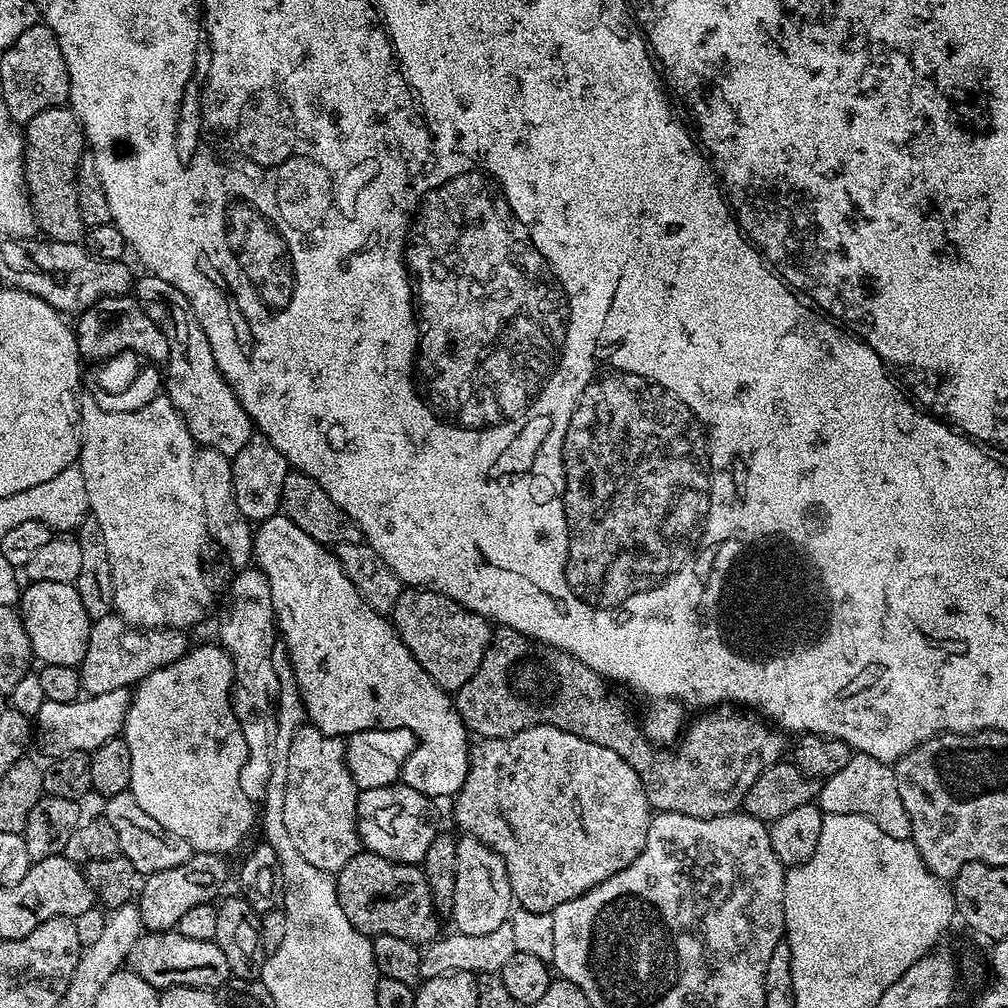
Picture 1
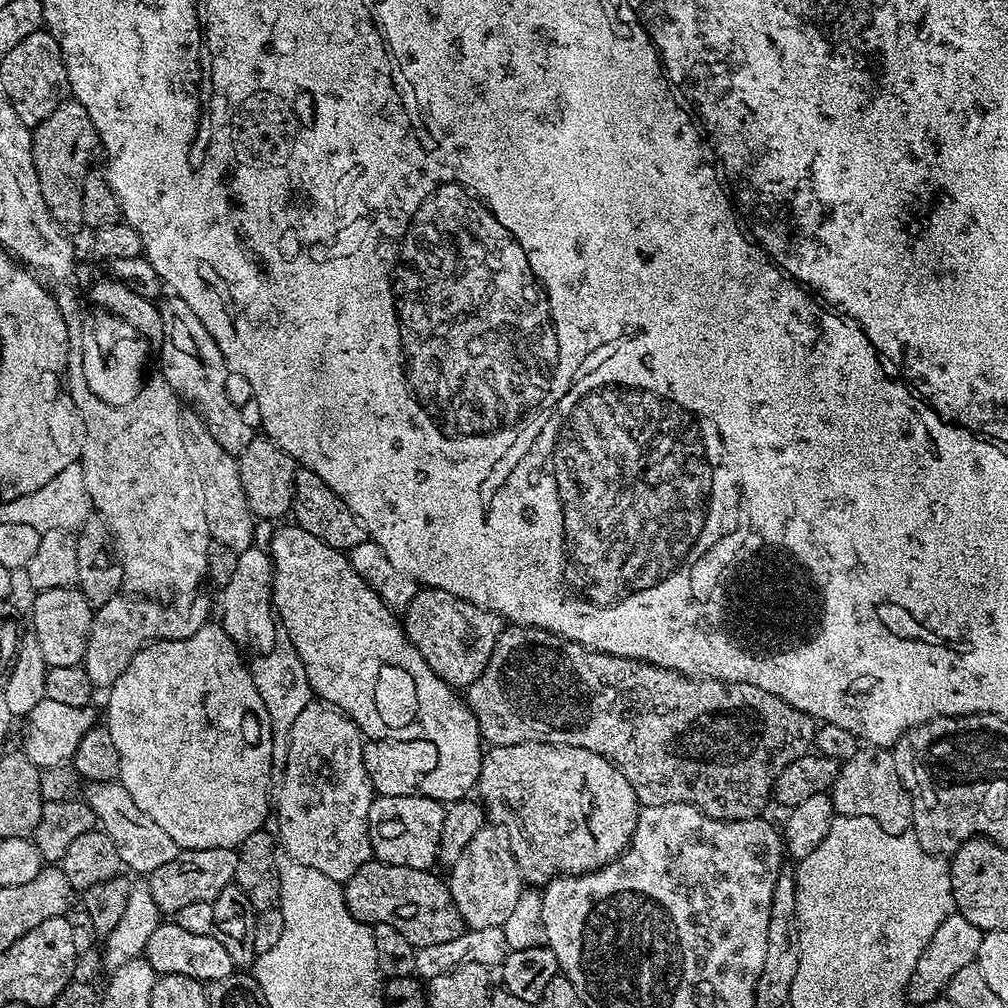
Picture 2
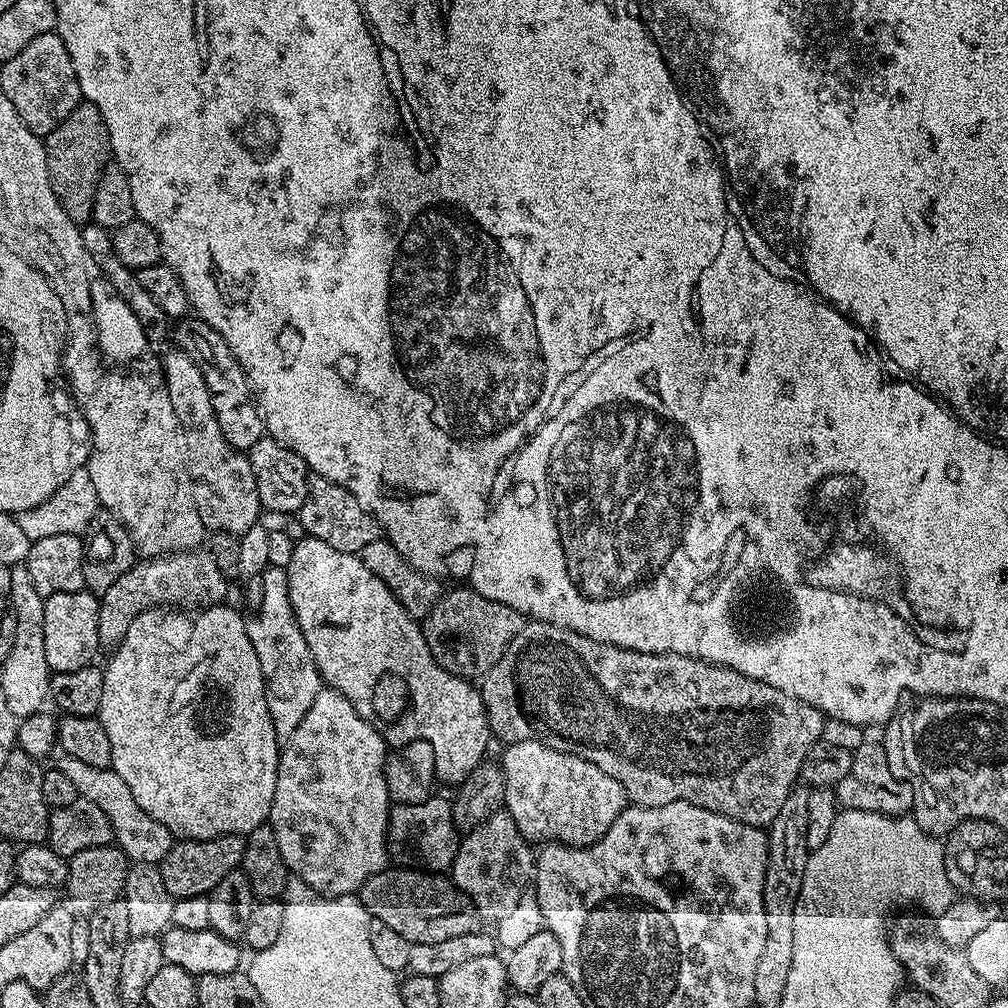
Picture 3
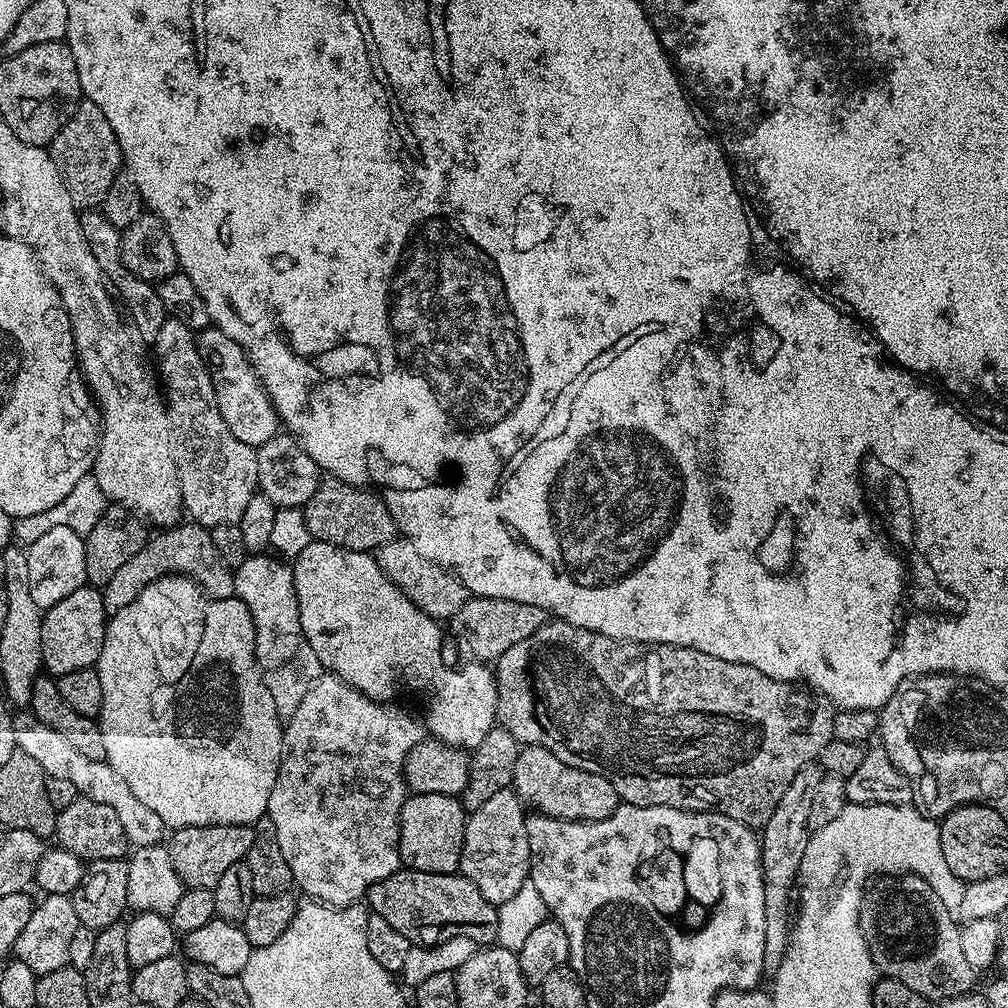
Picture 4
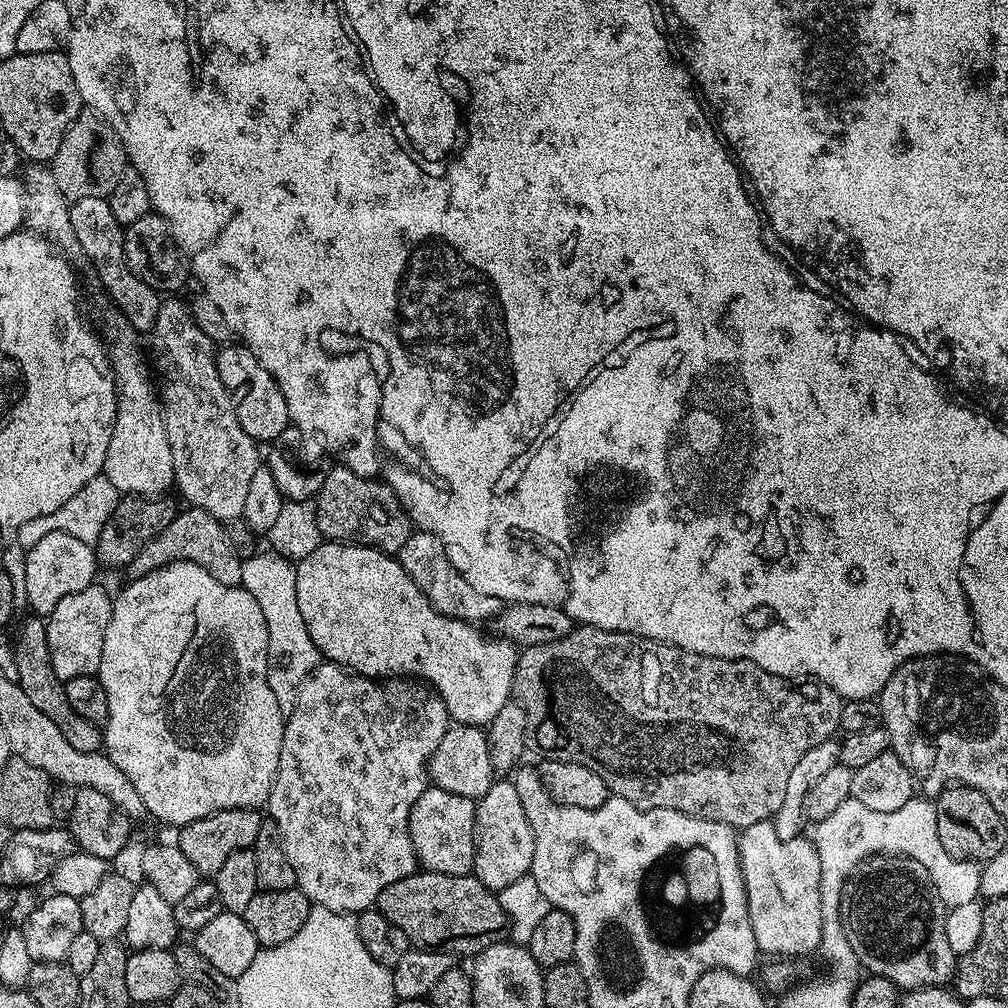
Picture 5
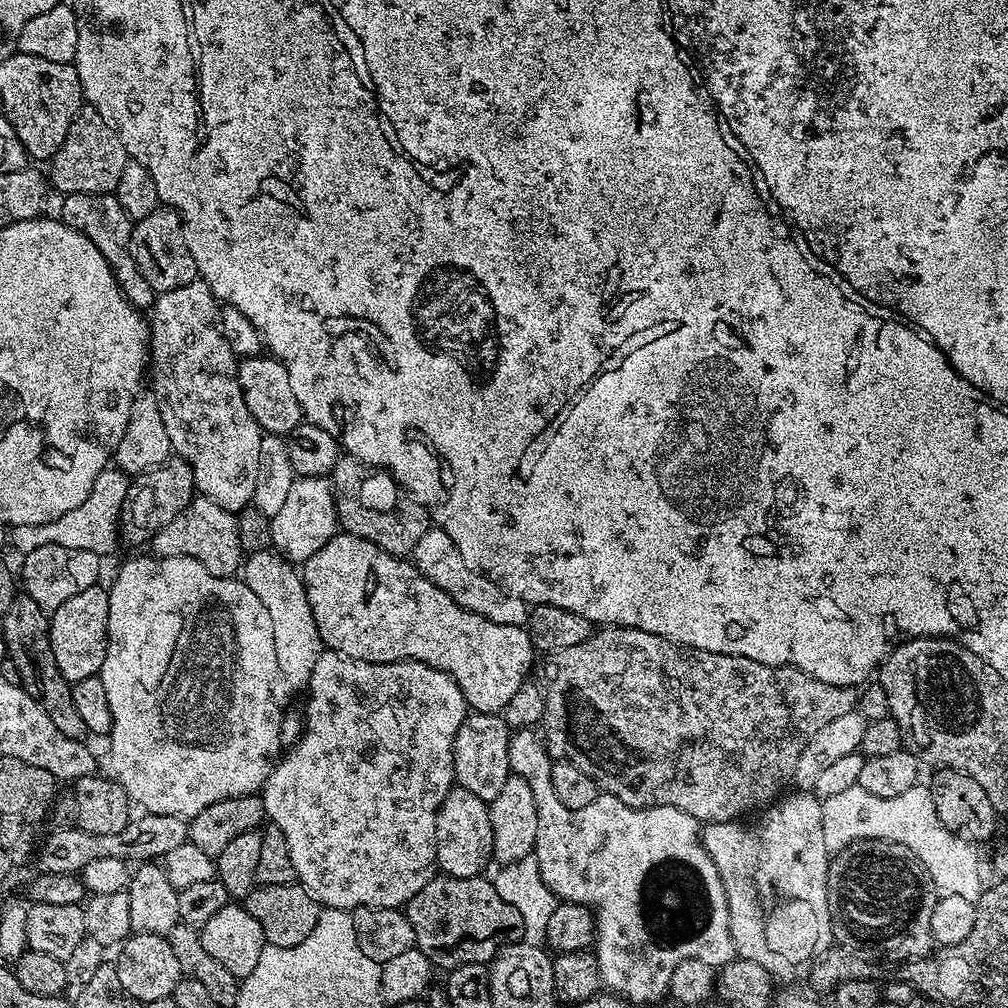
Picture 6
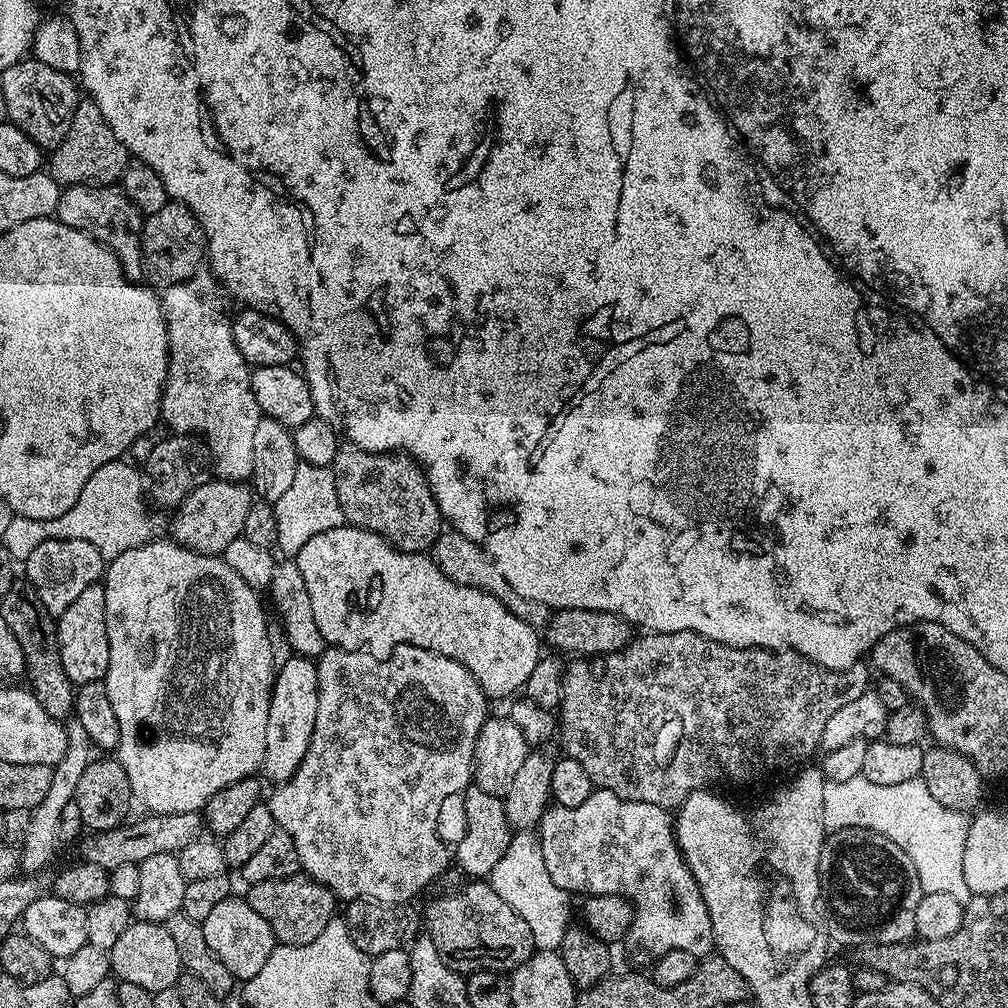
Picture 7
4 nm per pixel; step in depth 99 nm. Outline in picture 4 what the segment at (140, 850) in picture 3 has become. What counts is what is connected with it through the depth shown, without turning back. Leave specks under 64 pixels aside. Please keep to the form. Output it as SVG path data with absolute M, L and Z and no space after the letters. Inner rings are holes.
M39 722L31 723L16 724L16 747L19 751L30 754L30 758L34 758L34 762L38 762L38 766L42 766L45 776L67 778L80 796L110 806L110 810L114 810L114 814L118 814L118 822L122 822L122 830L133 849L154 846L165 839L166 825L162 822L162 818L158 818L158 814L154 814L154 810L149 810L130 791L130 786L126 786L126 781L108 765L107 760L86 758L86 754L74 750L74 746L70 746L70 742L66 742L66 738L62 738L62 734L50 730L50 726Z

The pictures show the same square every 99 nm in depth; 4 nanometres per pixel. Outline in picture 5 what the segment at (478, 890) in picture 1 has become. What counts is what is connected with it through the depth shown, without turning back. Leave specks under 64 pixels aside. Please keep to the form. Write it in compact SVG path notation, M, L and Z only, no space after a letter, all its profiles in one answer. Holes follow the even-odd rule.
M497 779L476 805L476 853L472 872L498 894L510 886L510 882L518 882L518 878L529 875L533 862L534 834L526 810L522 810L522 798L518 796L518 790L514 790L511 779Z

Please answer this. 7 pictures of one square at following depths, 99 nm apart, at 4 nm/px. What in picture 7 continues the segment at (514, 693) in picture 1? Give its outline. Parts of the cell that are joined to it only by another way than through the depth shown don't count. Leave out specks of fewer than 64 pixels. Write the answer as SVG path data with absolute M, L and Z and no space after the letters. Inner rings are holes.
M657 632L657 633L655 633L655 634L640 634L640 635L637 635L637 636L636 636L636 637L635 637L635 638L633 638L633 639L631 639L631 640L629 640L629 642L628 642L628 645L626 645L626 646L625 646L625 648L623 648L623 649L622 649L622 651L620 651L620 652L613 652L613 653L612 653L612 655L611 655L611 656L606 656L606 657L603 657L603 660L602 660L602 664L604 664L604 668L605 668L605 672L604 672L604 673L602 673L602 674L601 674L601 676L595 676L595 674L594 674L594 673L592 673L592 672L591 672L591 670L590 670L590 669L588 669L588 668L587 668L587 666L586 666L586 665L584 665L584 664L587 664L587 663L584 663L584 662L572 662L572 664L571 664L571 663L569 663L569 664L568 664L568 665L567 665L567 667L565 667L565 670L564 670L564 684L563 684L563 686L561 686L561 688L560 688L560 703L559 703L559 705L558 705L558 740L561 740L561 742L562 742L562 743L564 743L564 748L565 748L565 750L566 750L566 751L568 751L568 752L565 752L565 753L566 753L566 756L567 756L567 759L569 759L569 760L576 760L576 761L577 761L577 762L578 762L578 766L582 766L582 770L586 770L586 774L587 774L587 775L588 775L588 777L590 777L590 779L592 779L592 782L593 782L593 785L595 785L595 787L596 787L596 788L597 788L597 789L600 789L600 790L603 790L603 791L605 791L605 792L613 792L613 793L614 793L614 794L618 794L618 798L622 798L622 799L623 799L623 800L633 800L633 801L634 801L634 802L650 802L650 803L651 803L651 804L653 804L653 805L654 805L654 806L658 806L658 807L659 807L659 808L667 808L667 809L669 809L669 810L675 810L675 809L677 809L677 808L679 808L679 806L680 806L680 803L681 803L681 802L682 802L682 801L684 801L684 800L685 800L685 799L686 799L686 797L688 797L688 795L689 795L689 794L691 794L691 792L702 792L702 791L705 791L705 790L712 790L712 789L715 789L715 788L716 788L716 787L717 787L717 786L716 786L716 785L715 785L715 784L720 784L720 783L722 783L722 782L723 782L723 780L729 780L729 782L730 782L730 783L732 783L732 784L756 784L756 783L758 783L758 782L759 782L759 780L760 780L760 779L762 779L762 778L763 778L763 776L768 776L768 775L770 775L770 774L771 774L771 772L780 772L780 771L782 771L782 770L783 770L783 768L792 768L792 767L794 767L794 766L795 766L795 764L800 764L800 763L801 763L801 764L800 764L800 765L803 765L803 764L804 764L804 763L805 763L805 762L808 762L808 761L804 761L804 762L803 762L803 760L808 760L808 759L810 759L810 758L811 758L811 756L812 756L812 755L814 755L814 754L815 754L815 752L818 752L818 749L819 749L819 748L820 748L820 739L821 739L821 738L822 738L822 730L826 730L826 722L827 722L827 720L829 720L829 718L831 718L831 716L833 716L833 714L835 714L835 713L836 713L836 712L837 712L837 710L839 710L839 708L841 708L841 706L846 706L846 702L854 702L854 698L862 698L862 694L863 694L863 693L864 693L864 692L867 692L867 691L869 691L869 688L870 688L870 680L869 680L869 684L868 684L868 672L869 672L869 673L870 673L870 668L869 668L869 665L868 665L868 664L867 664L867 663L864 663L864 662L857 662L857 663L854 663L854 664L852 664L852 665L850 665L850 666L849 666L849 667L848 667L848 668L845 668L845 669L844 669L844 671L842 671L842 672L832 672L832 671L830 671L830 670L829 670L829 669L828 669L828 668L823 668L823 667L822 667L822 666L818 666L818 665L817 665L817 664L816 664L816 663L815 663L815 662L814 662L814 661L813 661L813 660L808 660L808 659L807 659L807 658L806 658L806 657L804 657L804 656L803 656L803 655L802 655L802 654L798 654L798 653L797 653L797 652L789 652L789 651L787 651L787 650L773 650L773 649L770 649L770 648L735 648L735 647L734 647L734 646L726 646L726 645L725 645L725 644L723 644L723 643L722 643L722 642L714 642L714 641L713 641L713 640L711 640L711 639L710 639L710 638L706 638L706 637L705 637L705 636L699 636L699 634L698 634L698 633L696 633L696 632Z

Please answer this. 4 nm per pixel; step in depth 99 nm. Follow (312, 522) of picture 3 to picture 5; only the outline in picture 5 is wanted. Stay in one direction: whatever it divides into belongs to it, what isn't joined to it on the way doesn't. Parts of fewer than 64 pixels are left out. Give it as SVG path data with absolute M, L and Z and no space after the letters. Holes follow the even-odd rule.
M332 466L324 472L324 481L314 497L314 507L320 535L328 542L364 544L379 552L398 554L414 531L400 497L390 485L380 478L354 474L343 466Z

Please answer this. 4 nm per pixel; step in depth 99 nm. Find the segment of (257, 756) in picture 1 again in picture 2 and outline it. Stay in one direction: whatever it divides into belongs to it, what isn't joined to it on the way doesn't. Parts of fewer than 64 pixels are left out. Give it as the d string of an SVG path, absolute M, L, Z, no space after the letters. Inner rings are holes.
M253 546L235 553L232 573L224 584L224 593L218 600L220 627L230 634L232 641L241 649L260 648L261 653L268 652L278 635L278 616L272 607L272 558L267 551Z

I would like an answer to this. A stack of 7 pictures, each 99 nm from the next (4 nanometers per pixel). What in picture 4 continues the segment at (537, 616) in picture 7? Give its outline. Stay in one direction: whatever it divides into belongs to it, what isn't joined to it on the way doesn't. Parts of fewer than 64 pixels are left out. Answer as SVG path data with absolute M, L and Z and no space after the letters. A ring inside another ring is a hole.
M397 538L375 549L374 555L386 578L390 578L390 582L394 582L394 586L398 586L398 590L402 590L402 594L406 594L406 598L410 598L410 602L414 602L414 606L418 606L418 610L422 610L432 620L451 620L470 598L468 587L448 569L430 562L430 558L422 558L414 542Z

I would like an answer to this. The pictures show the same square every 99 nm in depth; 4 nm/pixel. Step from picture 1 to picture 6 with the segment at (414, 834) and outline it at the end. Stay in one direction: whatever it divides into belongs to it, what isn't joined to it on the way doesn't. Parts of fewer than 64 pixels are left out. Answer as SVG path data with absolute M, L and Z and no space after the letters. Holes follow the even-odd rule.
M454 786L436 811L436 862L445 876L470 878L479 876L492 860L494 830L490 828L488 804L478 794Z

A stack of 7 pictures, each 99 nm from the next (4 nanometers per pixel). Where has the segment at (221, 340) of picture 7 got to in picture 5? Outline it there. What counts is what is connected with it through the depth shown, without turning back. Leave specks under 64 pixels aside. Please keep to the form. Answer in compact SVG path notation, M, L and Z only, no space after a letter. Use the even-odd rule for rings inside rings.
M164 298L161 299L160 309L158 310L158 319L154 321L150 333L152 339L152 352L150 348L150 364L154 369L155 375L158 377L158 395L160 398L160 407L164 409L164 421L166 422L166 430L170 438L170 454L174 454L174 481L175 487L180 487L182 495L188 499L187 503L198 510L206 510L206 514L210 514L215 520L227 522L229 520L241 519L244 515L244 507L246 506L246 493L250 486L250 482L254 475L254 470L261 467L262 452L259 452L257 441L250 438L250 434L246 434L246 430L242 430L242 426L238 426L238 418L236 410L232 406L232 397L228 395L226 386L222 386L222 382L218 378L218 370L216 369L217 349L212 348L212 340L196 325L196 320L192 317L192 312L183 304L182 301L176 300L180 298Z

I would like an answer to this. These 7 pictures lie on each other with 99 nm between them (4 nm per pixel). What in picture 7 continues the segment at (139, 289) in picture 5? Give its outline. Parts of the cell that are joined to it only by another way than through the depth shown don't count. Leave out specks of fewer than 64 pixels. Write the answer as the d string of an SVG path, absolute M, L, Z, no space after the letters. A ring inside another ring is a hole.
M70 184L61 187L55 219L66 226L94 238L118 258L124 279L140 282L145 279L142 258L142 230L145 217L119 187L110 184Z

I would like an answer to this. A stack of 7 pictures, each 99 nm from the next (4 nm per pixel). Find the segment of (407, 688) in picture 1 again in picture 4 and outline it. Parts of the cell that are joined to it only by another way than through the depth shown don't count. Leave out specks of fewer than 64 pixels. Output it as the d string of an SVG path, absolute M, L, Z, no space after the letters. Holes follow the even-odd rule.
M313 540L310 546L306 546L306 550L302 550L302 554L298 554L291 561L290 567L294 574L294 590L298 598L302 630L306 634L306 642L310 642L310 647L314 649L314 654L318 654L318 662L321 669L327 670L333 676L337 676L339 680L345 680L350 686L354 686L359 692L366 694L371 700L377 702L395 701L397 699L395 697L396 692L402 691L403 688L409 688L412 692L425 692L428 695L428 713L422 716L423 723L426 725L427 731L435 739L442 744L447 744L450 748L475 750L482 742L482 738L486 738L486 734L490 734L490 730L497 723L496 677L493 669L484 662L468 662L463 665L465 668L451 668L444 661L444 640L446 644L446 636L442 631L441 625L428 617L422 610L418 610L418 606L414 606L414 602L410 602L410 598L406 598L406 594L402 594L402 590L398 590L398 586L394 586L394 582L390 582L390 578L386 578L386 574L378 566L378 562L372 552L351 552L345 548L330 546L326 542Z

